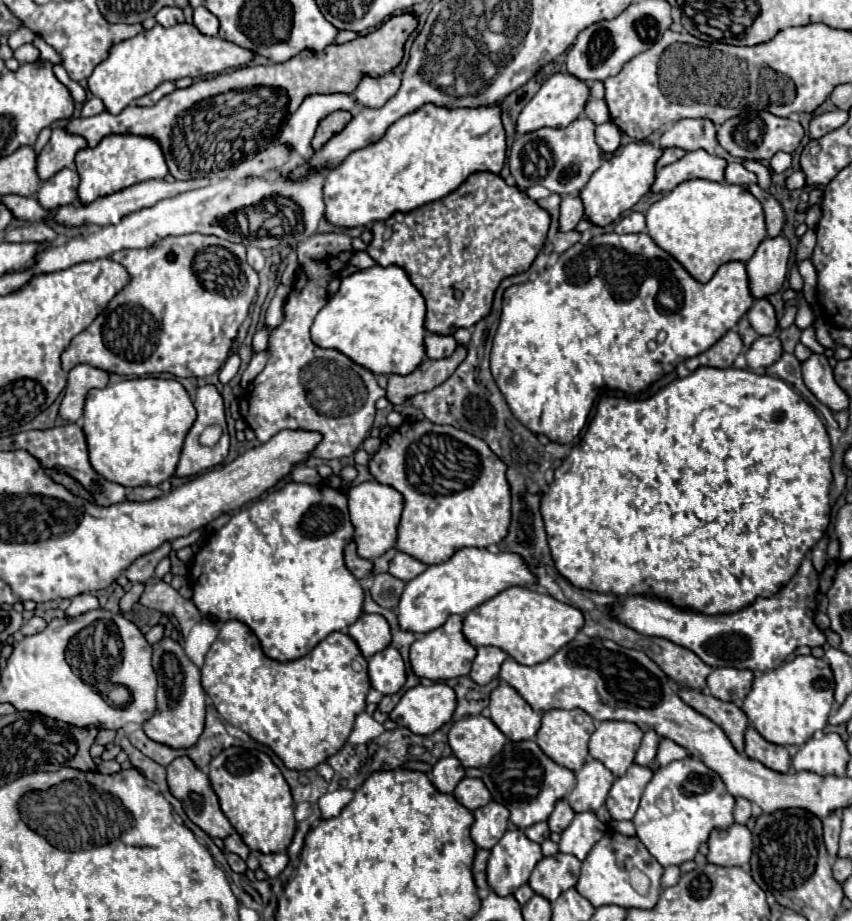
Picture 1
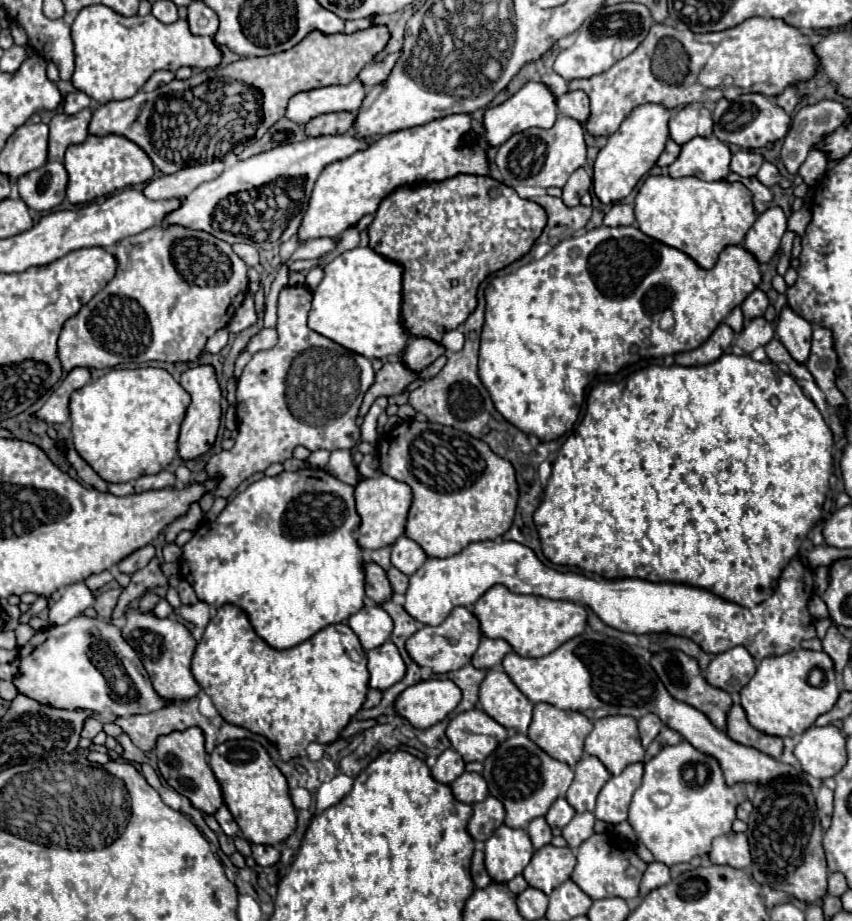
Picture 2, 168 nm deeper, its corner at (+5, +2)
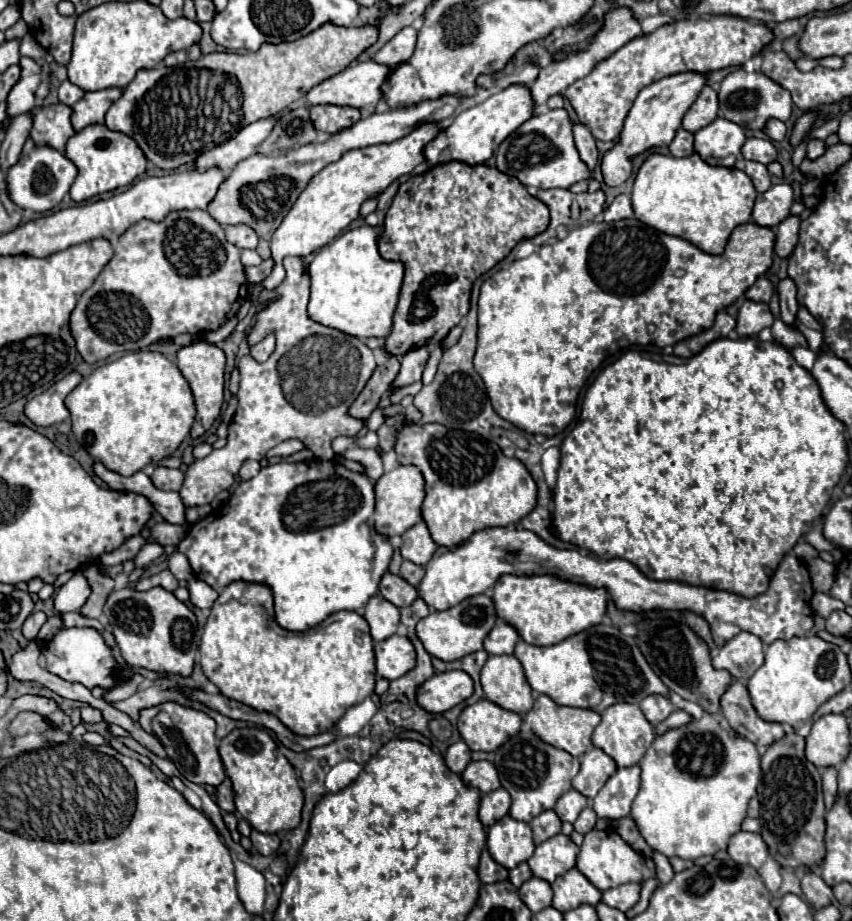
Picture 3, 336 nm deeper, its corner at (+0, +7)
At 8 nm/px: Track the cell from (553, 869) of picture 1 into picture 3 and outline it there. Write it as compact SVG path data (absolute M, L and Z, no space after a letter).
M558 833L536 847L534 855L528 859L528 865L534 877L554 883L556 877L562 877L576 865L578 851L580 847L574 845L570 837Z

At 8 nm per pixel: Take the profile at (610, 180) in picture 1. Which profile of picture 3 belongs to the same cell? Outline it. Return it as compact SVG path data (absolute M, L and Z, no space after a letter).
M678 73L672 77L664 77L662 81L656 81L638 93L638 97L624 121L624 127L622 127L622 133L620 133L616 145L610 151L606 151L606 155L602 157L602 175L604 175L604 183L608 187L618 187L632 175L634 157L638 157L640 153L644 153L652 147L670 145L676 129L682 123L684 113L690 109L690 105L702 91L704 83L706 83L706 77L702 77L700 73Z

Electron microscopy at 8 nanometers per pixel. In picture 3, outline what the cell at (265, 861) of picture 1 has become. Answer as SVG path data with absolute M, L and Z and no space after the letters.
M252 831L250 839L252 839L254 849L256 849L260 855L272 855L272 853L276 853L276 849L280 847L278 835L266 835L266 833L260 833L260 831Z

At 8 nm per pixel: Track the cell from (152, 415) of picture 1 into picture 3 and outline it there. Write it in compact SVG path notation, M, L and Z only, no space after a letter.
M154 351L126 353L124 357L98 367L90 377L86 377L78 387L70 391L66 397L66 407L72 417L72 433L76 441L94 459L102 461L106 469L124 477L130 477L142 471L146 465L156 465L158 461L170 457L188 437L196 415L188 381L172 361Z

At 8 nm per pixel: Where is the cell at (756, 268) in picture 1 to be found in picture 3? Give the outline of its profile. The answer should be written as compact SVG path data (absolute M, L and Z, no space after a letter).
M788 183L772 185L766 193L760 193L752 211L752 221L760 227L778 227L788 215L794 203L794 191Z

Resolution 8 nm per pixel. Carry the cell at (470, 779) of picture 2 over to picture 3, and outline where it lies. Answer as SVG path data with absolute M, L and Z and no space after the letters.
M472 761L462 773L462 781L468 787L480 789L482 793L490 793L500 787L496 767L490 761Z

